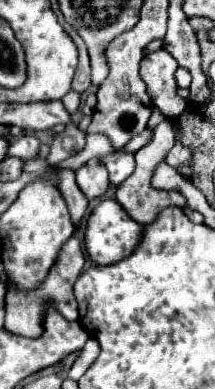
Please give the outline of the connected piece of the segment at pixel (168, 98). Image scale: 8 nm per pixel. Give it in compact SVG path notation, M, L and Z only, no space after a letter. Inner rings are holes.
M165 49L149 53L141 61L141 77L147 85L147 93L153 105L159 107L161 113L171 121L177 119L189 105L187 99L177 95L177 81L175 81L177 69L179 67L175 59Z

